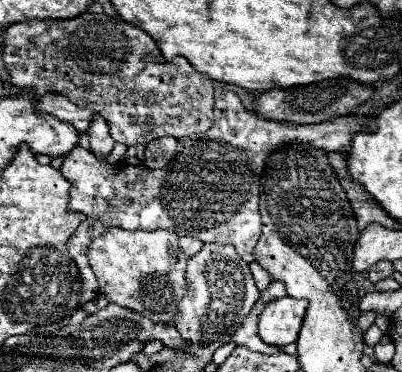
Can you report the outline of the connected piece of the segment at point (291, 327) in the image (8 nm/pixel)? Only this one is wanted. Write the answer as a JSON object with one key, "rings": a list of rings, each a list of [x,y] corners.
{"rings":[[[281,297],[271,301],[259,317],[259,337],[267,345],[289,345],[299,337],[303,317],[307,313],[307,299]]]}

